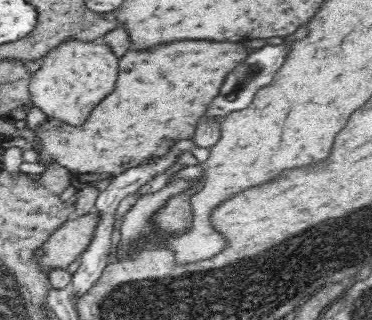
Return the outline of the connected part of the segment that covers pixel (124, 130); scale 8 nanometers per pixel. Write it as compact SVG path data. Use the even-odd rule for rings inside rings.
M161 42L161 46L155 46L153 50L129 50L123 58L121 58L121 66L119 66L119 80L117 80L117 88L111 96L107 96L91 114L89 118L81 124L81 126L69 126L69 123L63 122L59 118L47 115L45 120L41 122L36 128L32 129L37 137L39 148L34 145L27 145L28 148L33 148L37 152L37 163L44 166L46 169L52 164L59 164L63 168L67 168L71 174L109 174L110 177L119 176L119 174L125 174L127 170L131 168L137 168L137 166L145 166L149 164L151 160L155 158L165 158L171 148L181 142L181 140L189 140L193 143L195 138L195 130L197 130L197 124L199 124L199 118L207 112L207 104L211 104L213 99L219 94L219 88L221 88L221 82L225 80L225 74L237 64L241 62L243 58L247 56L247 50L241 48L239 44L231 44L231 42Z

